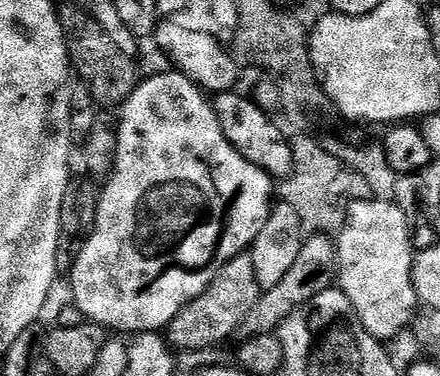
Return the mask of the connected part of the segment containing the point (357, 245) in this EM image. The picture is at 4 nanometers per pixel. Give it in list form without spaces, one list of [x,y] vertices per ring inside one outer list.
[[[365,199],[349,203],[343,228],[337,235],[336,280],[339,289],[350,300],[364,331],[381,342],[387,342],[403,329],[405,331],[416,315],[419,298],[412,280],[416,254],[410,242],[408,216],[400,204]]]

